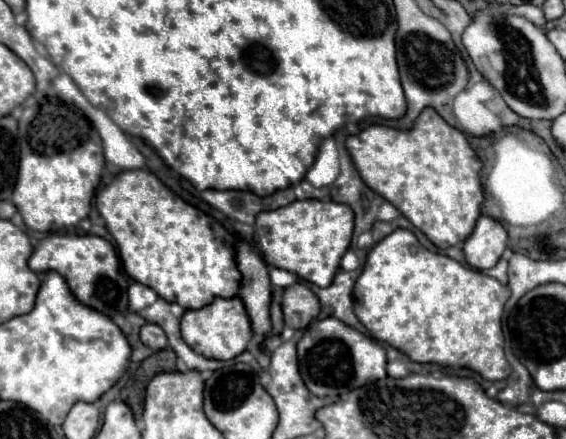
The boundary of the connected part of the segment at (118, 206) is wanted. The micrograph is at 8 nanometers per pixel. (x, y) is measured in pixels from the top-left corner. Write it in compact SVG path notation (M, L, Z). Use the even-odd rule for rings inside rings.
M147 168L119 172L115 180L97 194L97 210L105 220L105 226L111 232L113 240L117 242L125 272L133 280L139 280L141 284L153 288L163 300L177 302L179 306L189 310L203 308L215 298L233 298L237 294L241 272L235 264L233 246L227 246L231 240L227 240L225 244L217 240L211 228L209 214L205 214L197 206L187 204Z

